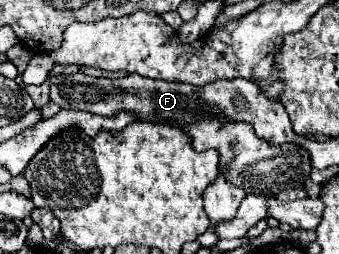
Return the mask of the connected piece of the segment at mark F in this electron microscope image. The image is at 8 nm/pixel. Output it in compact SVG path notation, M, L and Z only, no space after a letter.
M85 73L59 75L49 77L51 81L51 101L61 109L89 111L97 115L115 117L121 111L135 113L141 121L151 123L175 123L181 127L195 125L203 119L219 119L221 123L249 123L255 133L269 141L271 145L283 145L289 141L297 141L295 131L291 129L291 121L287 111L279 101L269 101L261 89L247 79L217 79L203 87L195 87L181 81L161 81L143 77L139 73L131 73L123 79L105 79L105 77L89 77Z

